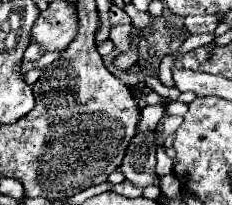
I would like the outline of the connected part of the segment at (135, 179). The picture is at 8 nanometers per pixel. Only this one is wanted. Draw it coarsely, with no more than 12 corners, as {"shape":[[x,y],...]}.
{"shape":[[155,130],[137,132],[119,170],[135,186],[159,184]]}

